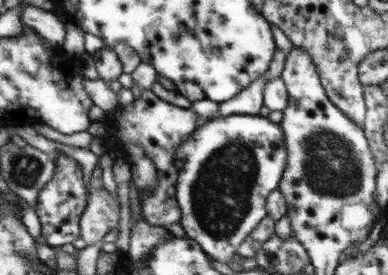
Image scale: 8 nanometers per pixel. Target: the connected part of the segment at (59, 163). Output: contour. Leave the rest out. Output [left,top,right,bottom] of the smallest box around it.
[35,155,87,247]

